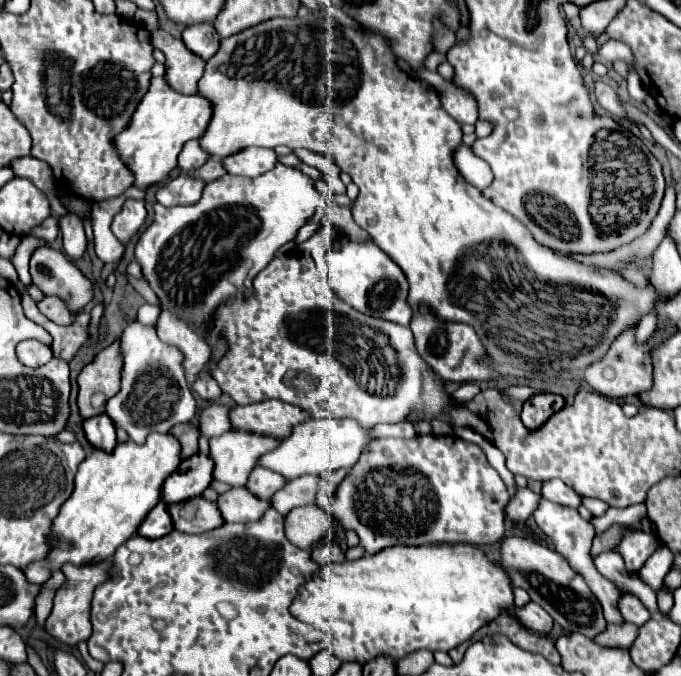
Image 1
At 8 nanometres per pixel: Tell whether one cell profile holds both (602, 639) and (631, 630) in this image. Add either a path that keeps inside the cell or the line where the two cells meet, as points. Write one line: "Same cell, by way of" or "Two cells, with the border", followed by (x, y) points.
Same cell, by way of (617, 637)

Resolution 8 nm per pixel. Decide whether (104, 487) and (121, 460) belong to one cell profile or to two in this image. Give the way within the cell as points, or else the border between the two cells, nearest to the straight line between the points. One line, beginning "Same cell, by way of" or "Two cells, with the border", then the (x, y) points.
Same cell, by way of (117, 475)

